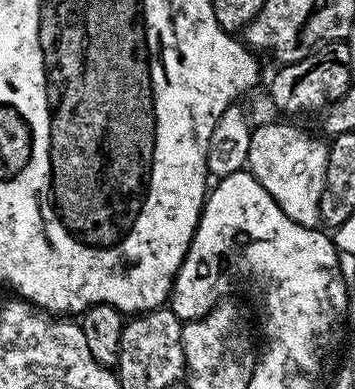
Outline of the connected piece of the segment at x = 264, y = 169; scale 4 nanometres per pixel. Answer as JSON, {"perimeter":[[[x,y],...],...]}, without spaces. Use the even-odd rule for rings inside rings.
{"perimeter":[[[270,122],[253,129],[246,165],[256,181],[266,189],[268,196],[276,200],[276,204],[289,218],[301,226],[317,227],[320,222],[318,201],[324,192],[326,179],[324,146],[316,139],[309,138],[304,131],[285,126],[284,122]]]}

